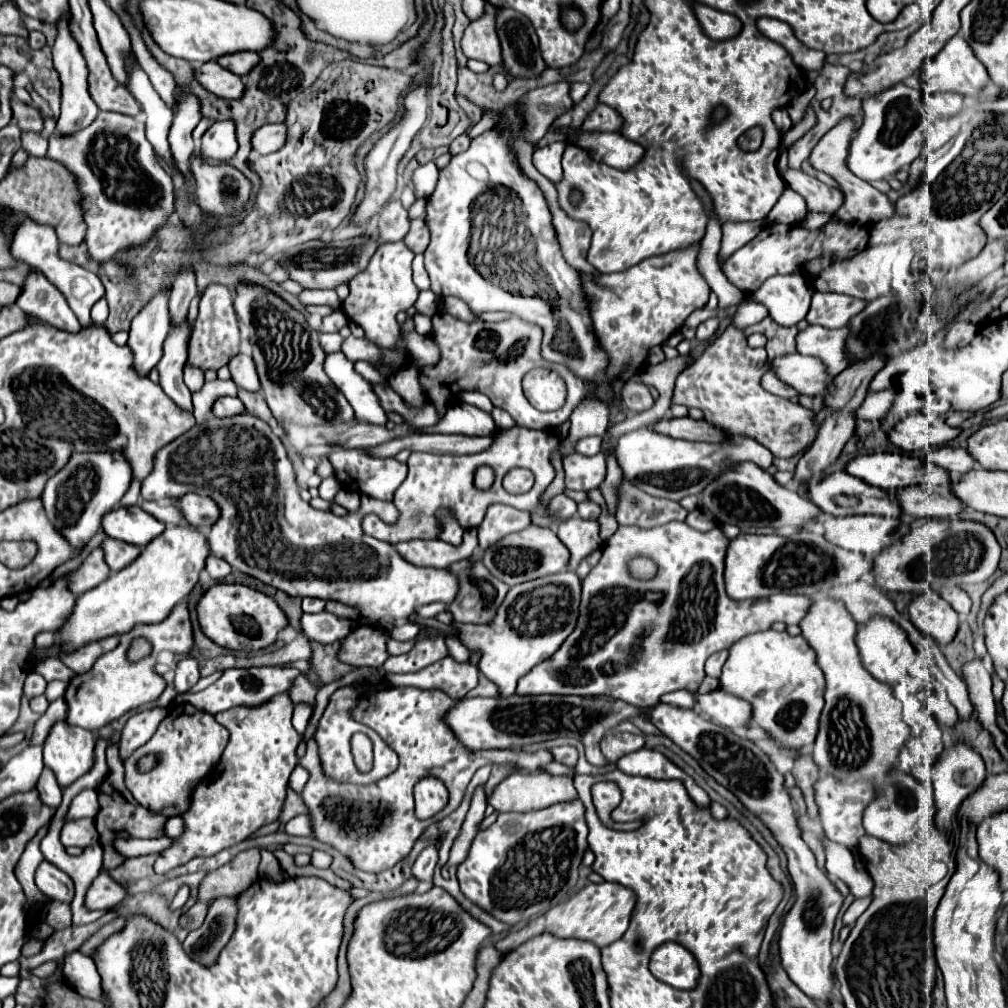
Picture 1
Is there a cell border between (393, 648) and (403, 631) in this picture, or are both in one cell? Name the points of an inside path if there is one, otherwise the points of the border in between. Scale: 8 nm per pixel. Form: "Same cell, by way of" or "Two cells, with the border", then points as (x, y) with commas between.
Two cells, with the border (389, 638), (401, 642), (409, 641), (413, 638), (418, 638)

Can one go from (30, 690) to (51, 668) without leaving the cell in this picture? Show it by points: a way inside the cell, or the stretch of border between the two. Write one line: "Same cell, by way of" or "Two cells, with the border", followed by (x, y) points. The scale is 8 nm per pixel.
Two cells, with the border (32, 669), (36, 673), (42, 675), (42, 677), (44, 677), (44, 679), (46, 679), (46, 681), (48, 682)

